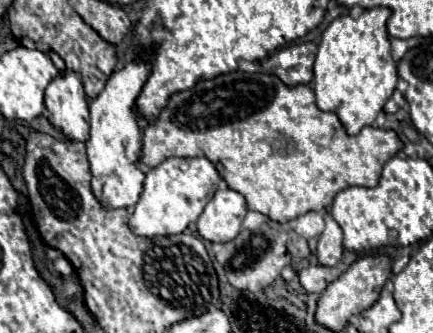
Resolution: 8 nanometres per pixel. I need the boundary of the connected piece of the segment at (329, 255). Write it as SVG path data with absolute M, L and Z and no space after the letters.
M330 213L324 215L326 219L326 229L324 233L320 235L318 239L318 247L316 247L316 257L320 261L320 265L326 265L326 267L334 267L340 257L342 257L342 229L340 225L330 217Z

